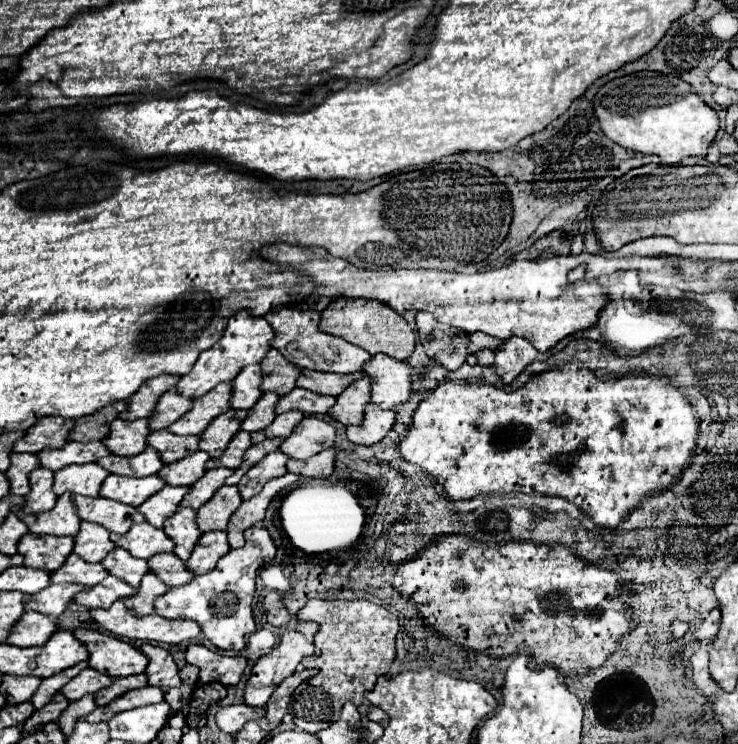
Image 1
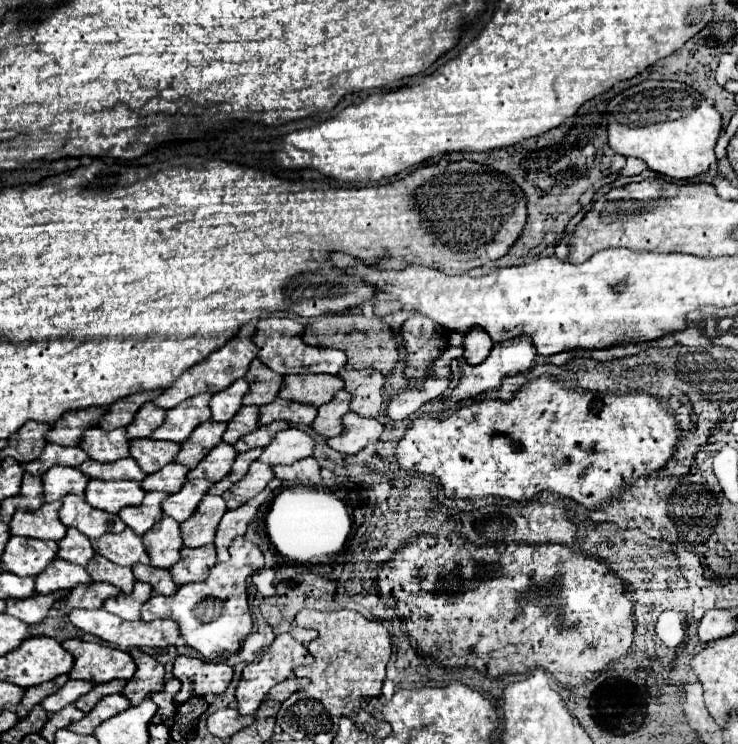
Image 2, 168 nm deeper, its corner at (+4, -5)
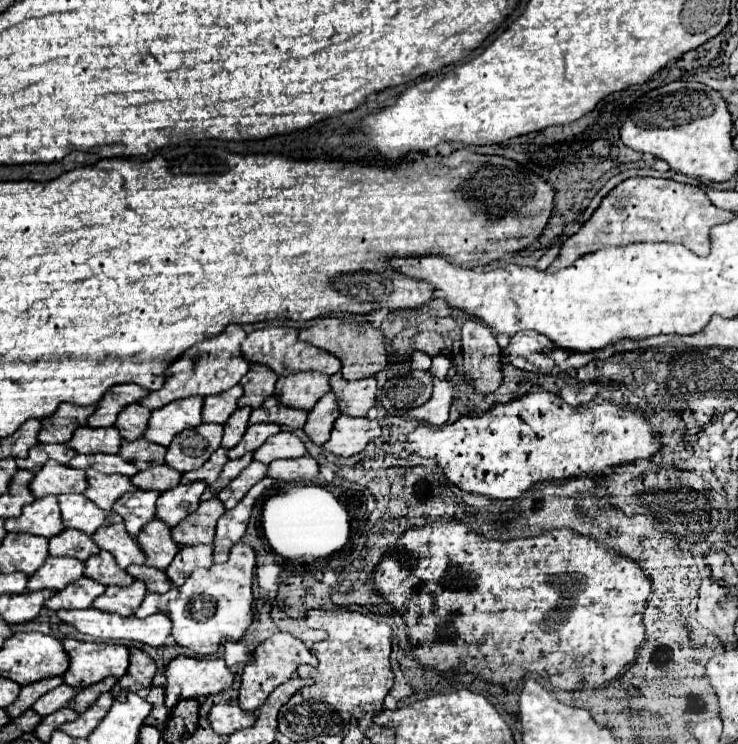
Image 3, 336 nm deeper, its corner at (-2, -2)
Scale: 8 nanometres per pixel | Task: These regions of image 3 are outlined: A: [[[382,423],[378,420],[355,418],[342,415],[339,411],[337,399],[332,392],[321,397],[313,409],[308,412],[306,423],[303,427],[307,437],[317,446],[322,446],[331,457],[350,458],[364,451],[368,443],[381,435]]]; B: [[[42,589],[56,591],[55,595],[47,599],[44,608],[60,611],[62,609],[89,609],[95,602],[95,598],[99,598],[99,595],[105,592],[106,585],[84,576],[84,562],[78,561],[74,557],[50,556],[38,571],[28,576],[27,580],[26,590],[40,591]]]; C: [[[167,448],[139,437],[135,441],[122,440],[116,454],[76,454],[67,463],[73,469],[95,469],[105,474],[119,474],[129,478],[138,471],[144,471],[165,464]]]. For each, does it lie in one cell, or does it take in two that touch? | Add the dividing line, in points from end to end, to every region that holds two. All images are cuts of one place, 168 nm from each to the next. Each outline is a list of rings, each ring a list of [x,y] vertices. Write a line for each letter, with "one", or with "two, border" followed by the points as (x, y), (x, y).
A: two, border (341, 413), (332, 424), (329, 437), (322, 446)
B: two, border (83, 576), (81, 575), (56, 592)
C: two, border (116, 454), (131, 462), (138, 470)

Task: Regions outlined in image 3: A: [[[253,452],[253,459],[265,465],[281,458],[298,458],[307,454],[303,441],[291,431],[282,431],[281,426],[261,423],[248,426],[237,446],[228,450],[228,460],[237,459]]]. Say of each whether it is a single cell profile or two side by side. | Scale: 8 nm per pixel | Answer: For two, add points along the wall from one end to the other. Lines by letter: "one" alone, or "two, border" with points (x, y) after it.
A: two, border (281, 431), (269, 436), (253, 452)

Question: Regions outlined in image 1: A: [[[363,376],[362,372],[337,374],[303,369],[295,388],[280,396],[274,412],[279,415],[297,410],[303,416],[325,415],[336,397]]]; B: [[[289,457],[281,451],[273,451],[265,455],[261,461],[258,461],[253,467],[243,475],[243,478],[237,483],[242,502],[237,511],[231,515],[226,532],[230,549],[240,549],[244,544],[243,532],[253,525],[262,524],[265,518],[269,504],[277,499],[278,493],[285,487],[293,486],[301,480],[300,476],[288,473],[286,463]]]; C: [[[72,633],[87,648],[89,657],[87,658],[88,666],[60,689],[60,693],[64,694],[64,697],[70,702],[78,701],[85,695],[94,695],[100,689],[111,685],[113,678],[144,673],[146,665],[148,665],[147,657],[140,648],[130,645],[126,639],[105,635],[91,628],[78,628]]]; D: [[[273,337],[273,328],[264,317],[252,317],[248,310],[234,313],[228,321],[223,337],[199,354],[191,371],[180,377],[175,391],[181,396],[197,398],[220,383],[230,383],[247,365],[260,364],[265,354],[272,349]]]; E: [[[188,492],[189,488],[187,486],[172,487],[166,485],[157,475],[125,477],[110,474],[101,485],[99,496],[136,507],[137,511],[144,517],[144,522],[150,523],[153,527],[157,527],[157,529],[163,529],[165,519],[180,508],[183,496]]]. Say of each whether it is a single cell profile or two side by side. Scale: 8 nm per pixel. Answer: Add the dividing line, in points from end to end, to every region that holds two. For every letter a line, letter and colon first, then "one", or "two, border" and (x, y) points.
A: two, border (296, 386), (298, 385), (318, 394), (331, 395), (335, 398)
B: two, border (287, 473), (274, 476), (258, 493), (251, 498), (242, 500)
C: two, border (88, 667), (108, 674), (112, 678)
D: one
E: two, border (165, 485), (150, 496), (136, 507)

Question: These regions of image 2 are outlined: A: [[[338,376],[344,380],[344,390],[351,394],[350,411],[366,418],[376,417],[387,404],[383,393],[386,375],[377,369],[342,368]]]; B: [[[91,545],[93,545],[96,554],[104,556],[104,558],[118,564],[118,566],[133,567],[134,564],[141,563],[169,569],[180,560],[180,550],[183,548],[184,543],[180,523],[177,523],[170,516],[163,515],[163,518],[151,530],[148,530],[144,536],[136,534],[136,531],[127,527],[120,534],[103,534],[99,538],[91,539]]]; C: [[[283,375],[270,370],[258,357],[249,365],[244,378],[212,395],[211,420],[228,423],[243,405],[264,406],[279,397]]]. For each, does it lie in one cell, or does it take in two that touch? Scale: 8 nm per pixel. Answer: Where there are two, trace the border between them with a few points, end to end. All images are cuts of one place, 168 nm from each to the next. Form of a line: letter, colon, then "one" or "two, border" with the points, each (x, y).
A: one
B: two, border (143, 536), (142, 541), (149, 556), (150, 564)
C: two, border (244, 377), (249, 386), (248, 392), (242, 398), (244, 404)

